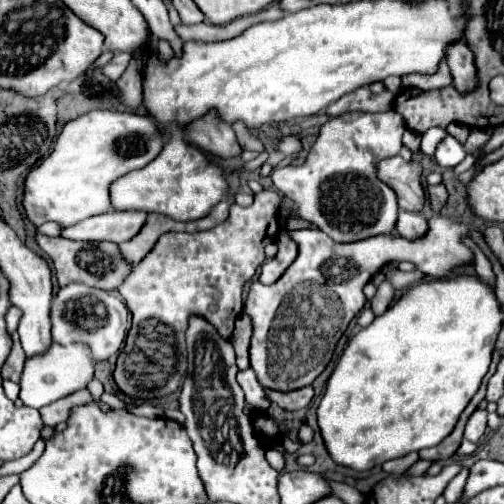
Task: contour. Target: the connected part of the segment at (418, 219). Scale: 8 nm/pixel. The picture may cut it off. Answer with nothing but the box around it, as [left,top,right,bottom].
[396,212,428,240]

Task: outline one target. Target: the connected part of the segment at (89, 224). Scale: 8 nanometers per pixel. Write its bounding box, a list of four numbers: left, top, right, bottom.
[62,210,148,244]

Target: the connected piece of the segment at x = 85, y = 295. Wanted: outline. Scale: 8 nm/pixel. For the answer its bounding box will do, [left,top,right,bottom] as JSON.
[52,284,128,360]

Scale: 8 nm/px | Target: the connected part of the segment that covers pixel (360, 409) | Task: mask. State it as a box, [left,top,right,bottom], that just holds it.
[316,276,502,472]

